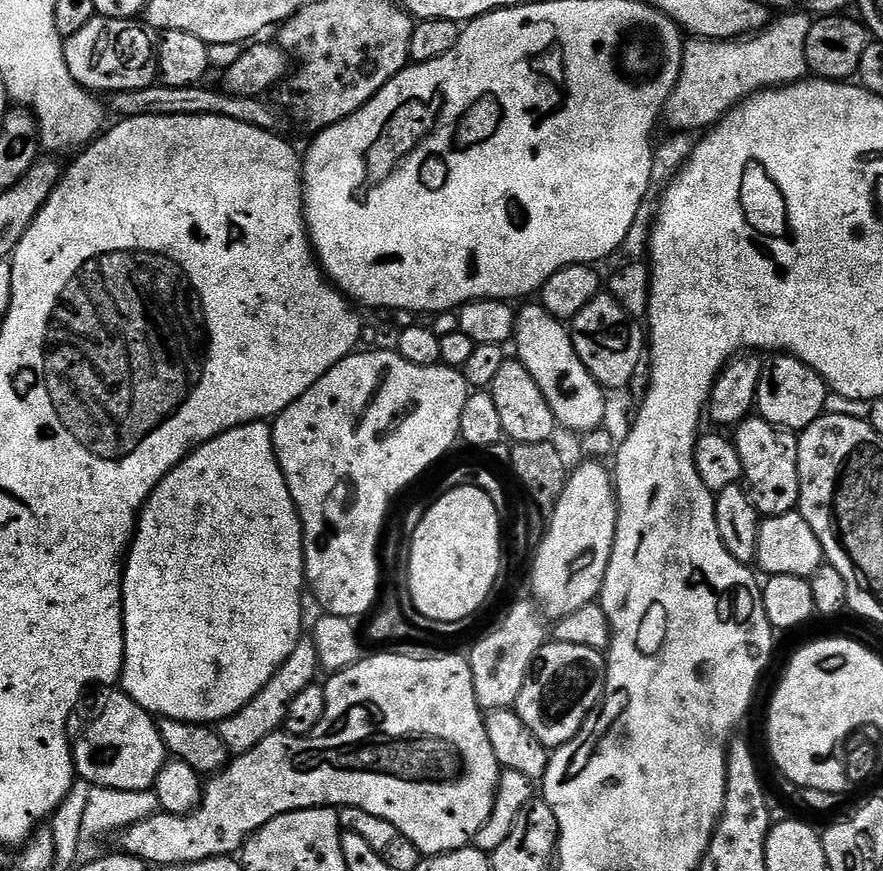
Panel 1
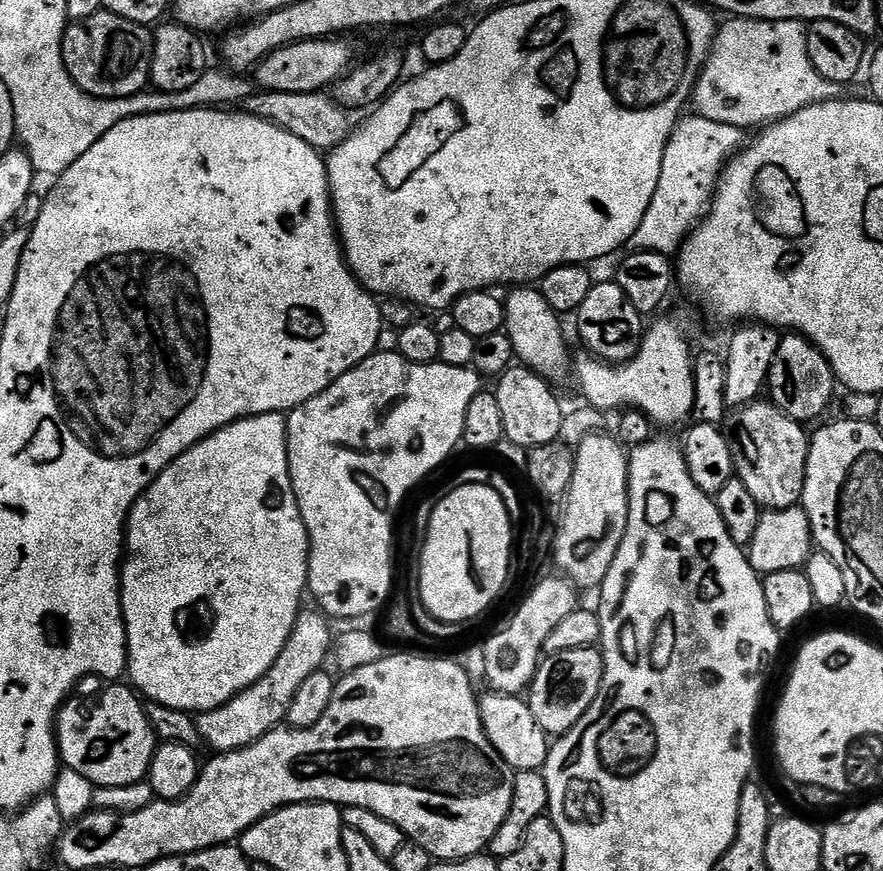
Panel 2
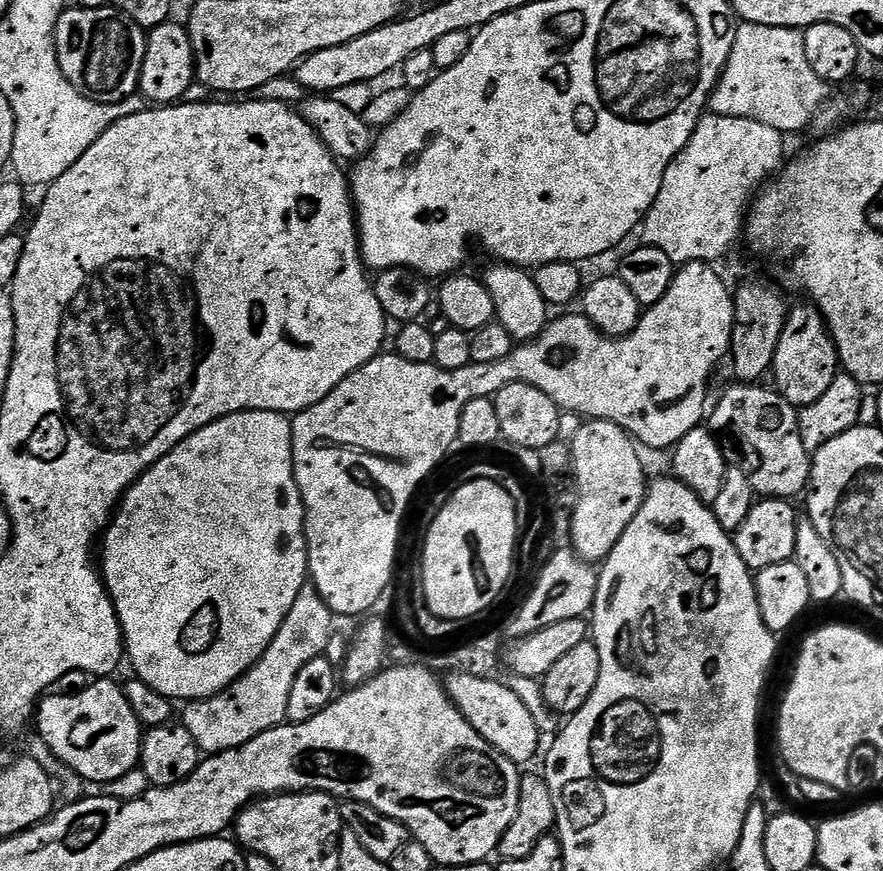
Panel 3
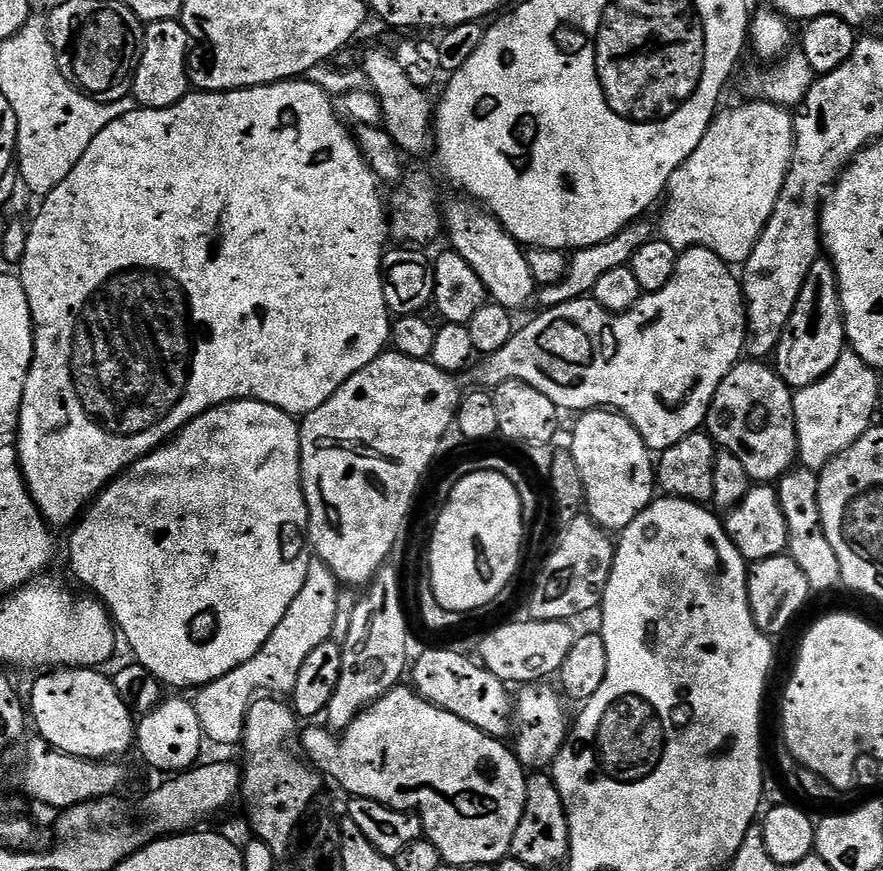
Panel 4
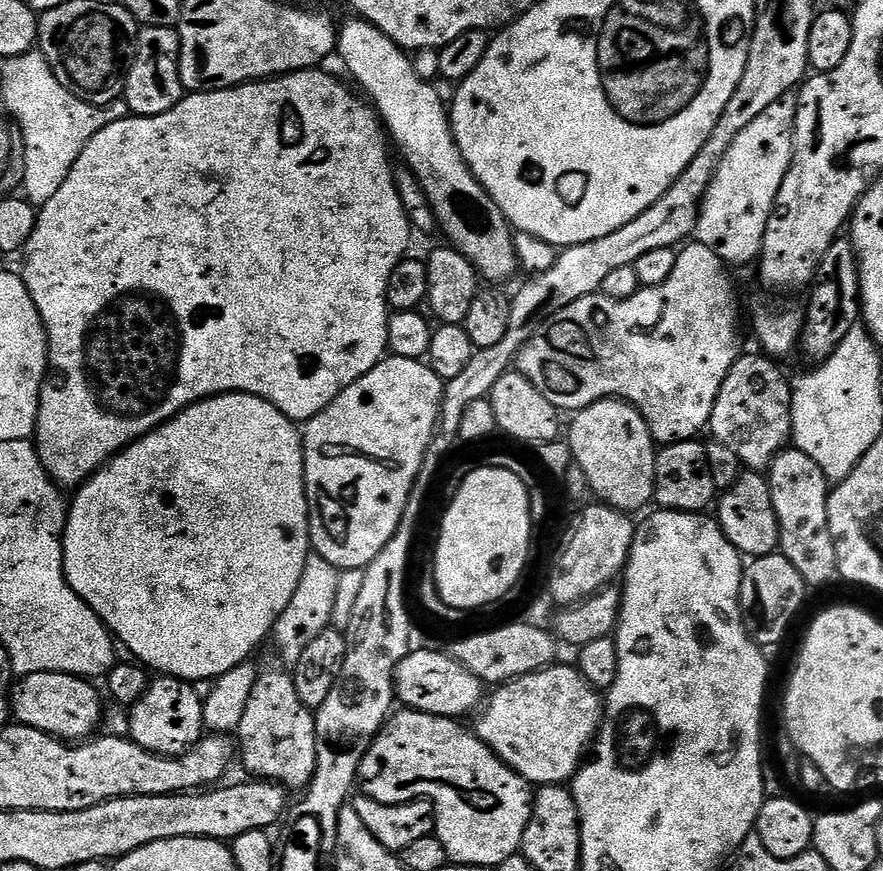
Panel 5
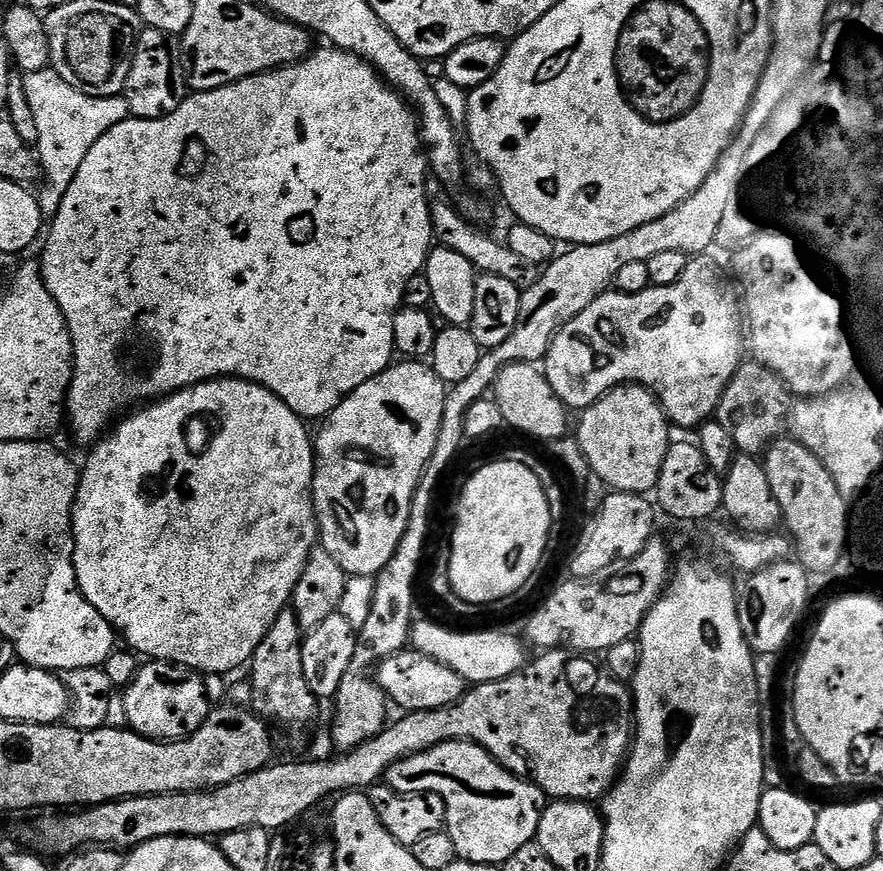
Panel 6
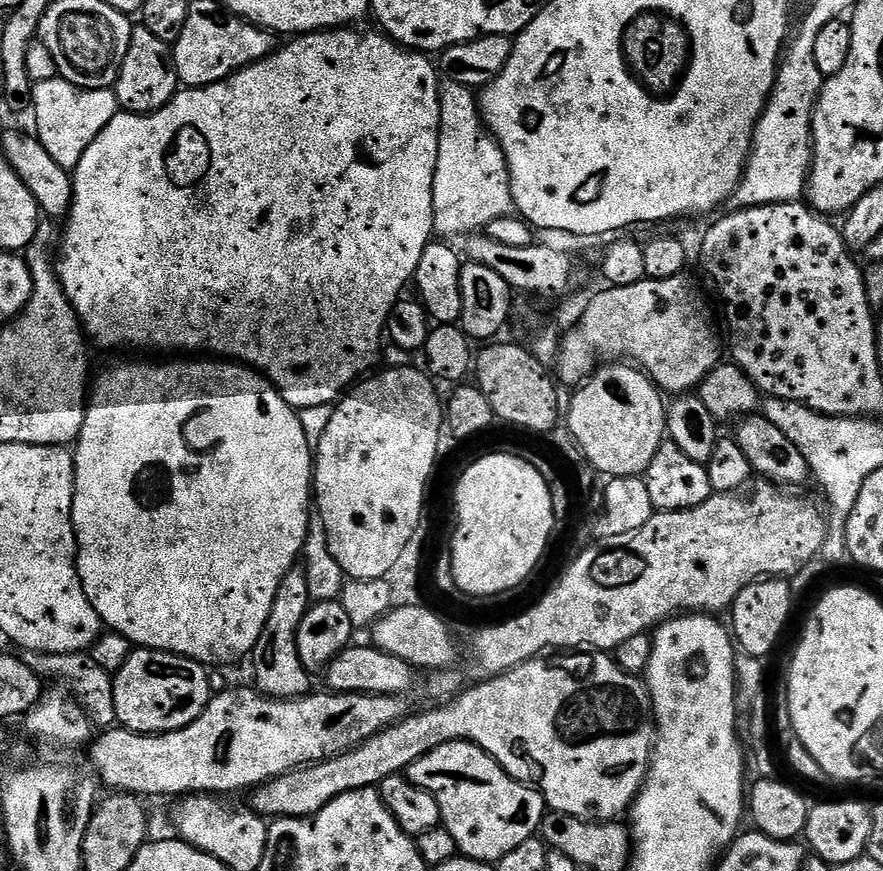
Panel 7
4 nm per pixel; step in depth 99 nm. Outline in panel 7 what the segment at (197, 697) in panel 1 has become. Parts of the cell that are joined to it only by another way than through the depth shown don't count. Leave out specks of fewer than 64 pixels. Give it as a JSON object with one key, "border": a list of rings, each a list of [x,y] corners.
{"border":[[[168,358],[165,364],[120,364],[109,372],[100,376],[100,381],[95,381],[94,391],[90,396],[82,422],[80,437],[74,445],[74,506],[72,507],[72,521],[76,535],[76,569],[80,575],[82,586],[86,590],[86,598],[94,606],[101,621],[111,631],[130,638],[133,645],[141,648],[153,648],[159,652],[173,652],[176,656],[185,656],[197,660],[205,666],[212,664],[228,664],[231,660],[240,660],[247,657],[254,650],[258,638],[262,638],[262,630],[266,626],[266,618],[270,618],[270,606],[274,606],[274,594],[278,594],[278,586],[282,586],[282,578],[291,568],[297,567],[304,551],[306,534],[308,533],[308,514],[310,505],[314,500],[314,448],[306,442],[306,433],[302,430],[300,413],[289,406],[282,398],[282,394],[272,387],[267,376],[249,368],[247,364],[233,362],[227,358]]]}

